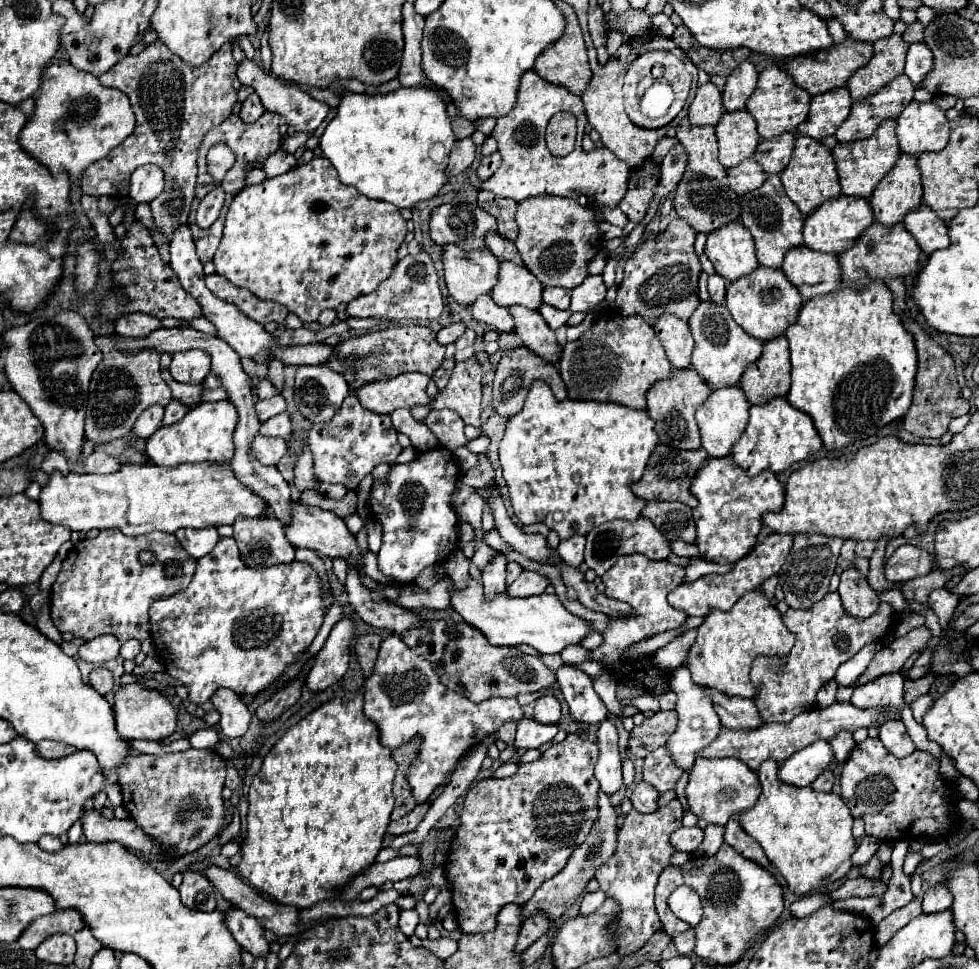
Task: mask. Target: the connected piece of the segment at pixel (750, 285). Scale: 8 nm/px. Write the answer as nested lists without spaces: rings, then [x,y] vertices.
[[[759,265],[751,275],[745,275],[743,279],[735,279],[735,283],[729,283],[725,305],[731,311],[733,319],[755,339],[769,341],[771,337],[783,335],[787,325],[791,325],[803,305],[803,299],[795,285],[785,277],[785,273],[779,269],[763,267]]]

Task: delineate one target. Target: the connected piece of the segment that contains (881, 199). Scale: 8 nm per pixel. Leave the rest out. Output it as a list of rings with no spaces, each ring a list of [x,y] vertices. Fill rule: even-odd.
[[[899,155],[895,169],[891,169],[875,187],[869,205],[875,219],[887,227],[901,223],[905,213],[921,205],[921,175],[911,155]]]

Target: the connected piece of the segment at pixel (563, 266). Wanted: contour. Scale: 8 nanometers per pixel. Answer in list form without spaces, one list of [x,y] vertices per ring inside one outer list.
[[[541,195],[517,205],[517,225],[517,251],[525,267],[541,281],[543,287],[573,289],[583,283],[587,277],[587,263],[601,249],[601,237],[597,235],[593,209],[587,209],[573,199]]]

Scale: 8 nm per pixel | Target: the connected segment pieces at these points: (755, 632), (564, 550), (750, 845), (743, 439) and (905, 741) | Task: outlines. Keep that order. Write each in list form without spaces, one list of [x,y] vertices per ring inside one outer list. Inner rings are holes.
[[[753,589],[753,591],[745,593],[729,611],[721,611],[721,609],[709,611],[709,615],[703,619],[701,627],[697,627],[697,639],[695,639],[693,647],[689,649],[685,663],[687,663],[695,683],[715,687],[729,697],[737,695],[737,697],[753,699],[757,693],[757,689],[749,681],[749,669],[751,669],[753,659],[759,653],[763,653],[763,655],[787,655],[793,647],[793,641],[795,641],[795,635],[783,625],[781,613],[771,605],[771,601],[767,599],[767,595],[761,589]]]
[[[573,535],[569,539],[563,539],[557,547],[561,559],[571,567],[579,567],[579,563],[583,561],[583,549],[585,549],[585,537],[583,535]]]
[[[731,815],[731,819],[727,821],[727,825],[725,825],[725,837],[723,837],[723,839],[725,839],[727,845],[731,845],[731,847],[733,847],[735,851],[739,851],[743,857],[759,863],[759,865],[765,867],[765,869],[771,867],[771,863],[769,863],[765,851],[759,847],[759,843],[757,843],[753,837],[749,837],[749,835],[743,831],[743,827],[739,825],[737,815]]]
[[[775,397],[767,405],[751,405],[749,409],[749,423],[733,445],[733,459],[747,475],[759,475],[761,471],[769,469],[773,473],[781,473],[797,461],[811,457],[821,447],[819,433],[811,423],[811,417],[795,407],[791,407],[785,397]]]
[[[891,721],[879,727],[879,739],[885,745],[885,749],[889,753],[893,753],[895,757],[907,757],[915,751],[915,745],[911,741],[911,737],[907,735],[907,729],[901,721]]]

